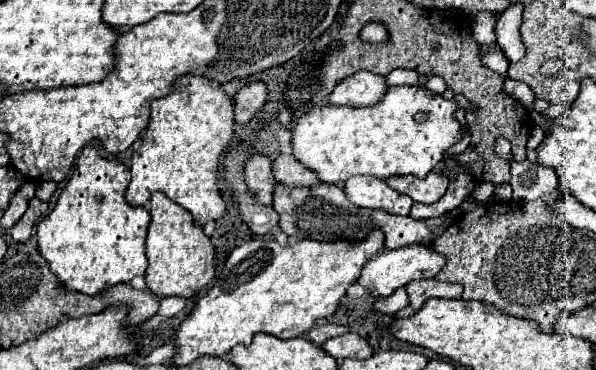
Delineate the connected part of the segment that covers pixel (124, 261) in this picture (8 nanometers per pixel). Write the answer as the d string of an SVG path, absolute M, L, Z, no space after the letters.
M85 146L75 172L67 186L61 190L55 208L39 222L37 226L37 244L43 258L49 262L55 276L69 288L89 296L95 296L115 284L129 282L131 278L145 274L147 256L145 256L145 236L151 222L151 214L143 206L131 206L125 200L125 188L131 178L131 170L119 162L105 158L97 146Z

